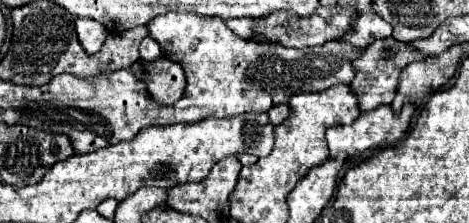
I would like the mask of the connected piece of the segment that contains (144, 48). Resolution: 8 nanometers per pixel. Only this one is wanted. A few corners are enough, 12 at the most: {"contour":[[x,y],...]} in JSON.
{"contour":[[144,37],[140,43],[142,59],[158,59],[162,49],[152,37]]}

